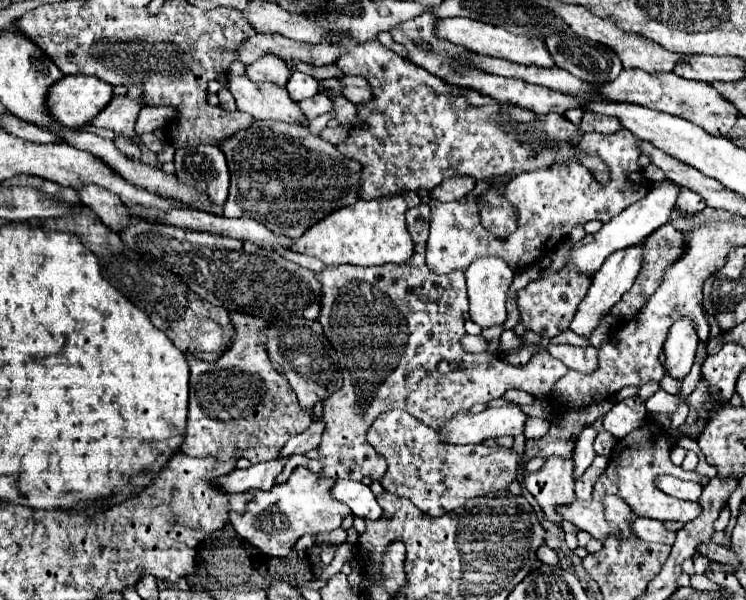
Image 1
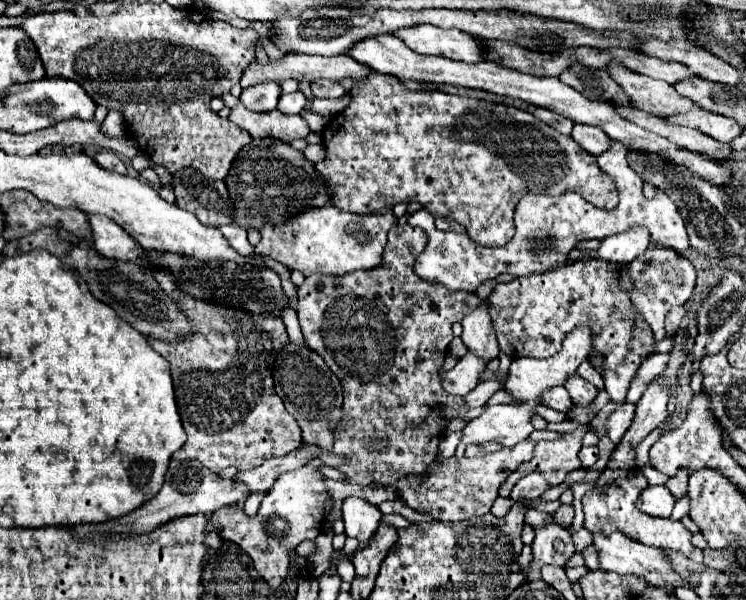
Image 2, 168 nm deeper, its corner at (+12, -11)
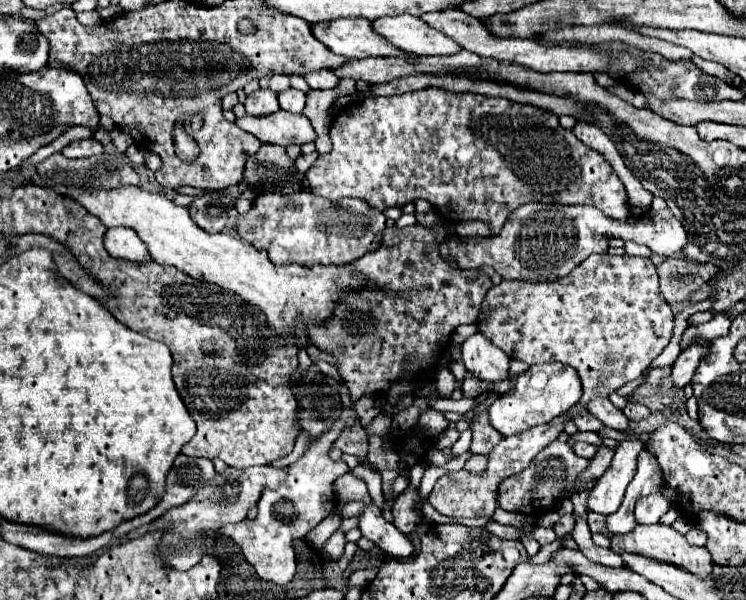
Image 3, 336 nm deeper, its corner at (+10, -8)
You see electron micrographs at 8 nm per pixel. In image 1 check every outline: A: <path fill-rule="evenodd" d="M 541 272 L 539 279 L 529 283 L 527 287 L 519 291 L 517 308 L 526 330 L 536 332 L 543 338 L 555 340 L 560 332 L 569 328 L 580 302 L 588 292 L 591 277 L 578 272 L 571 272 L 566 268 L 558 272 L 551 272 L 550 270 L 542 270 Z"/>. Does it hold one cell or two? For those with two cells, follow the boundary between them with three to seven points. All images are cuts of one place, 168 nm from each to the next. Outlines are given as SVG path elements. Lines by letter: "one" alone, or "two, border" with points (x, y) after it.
A: one

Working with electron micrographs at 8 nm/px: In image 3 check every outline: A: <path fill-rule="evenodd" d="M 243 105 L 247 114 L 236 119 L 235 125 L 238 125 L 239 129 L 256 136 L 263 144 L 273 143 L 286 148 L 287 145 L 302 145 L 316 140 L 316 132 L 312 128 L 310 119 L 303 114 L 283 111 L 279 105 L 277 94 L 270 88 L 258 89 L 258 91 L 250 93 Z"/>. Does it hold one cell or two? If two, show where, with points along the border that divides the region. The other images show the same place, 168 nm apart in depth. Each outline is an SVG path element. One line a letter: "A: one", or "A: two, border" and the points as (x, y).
A: two, border (280, 107), (269, 114), (247, 114)

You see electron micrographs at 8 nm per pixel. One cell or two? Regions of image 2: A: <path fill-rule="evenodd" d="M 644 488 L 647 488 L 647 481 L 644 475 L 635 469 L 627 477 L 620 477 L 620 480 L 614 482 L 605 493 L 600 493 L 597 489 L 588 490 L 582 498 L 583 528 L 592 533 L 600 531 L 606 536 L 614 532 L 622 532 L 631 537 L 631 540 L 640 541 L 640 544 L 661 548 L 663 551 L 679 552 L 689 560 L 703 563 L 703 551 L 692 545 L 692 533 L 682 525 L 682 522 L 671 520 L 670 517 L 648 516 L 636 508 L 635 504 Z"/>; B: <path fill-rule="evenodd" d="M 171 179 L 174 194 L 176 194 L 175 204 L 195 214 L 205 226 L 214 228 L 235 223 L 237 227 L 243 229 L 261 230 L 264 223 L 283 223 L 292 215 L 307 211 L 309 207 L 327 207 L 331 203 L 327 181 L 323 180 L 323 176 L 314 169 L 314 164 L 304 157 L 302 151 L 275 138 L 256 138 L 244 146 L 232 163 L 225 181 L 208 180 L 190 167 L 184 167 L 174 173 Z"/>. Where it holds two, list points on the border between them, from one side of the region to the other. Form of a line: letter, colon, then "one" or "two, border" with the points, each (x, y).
A: one
B: two, border (225, 181), (225, 186), (232, 203), (233, 222)

